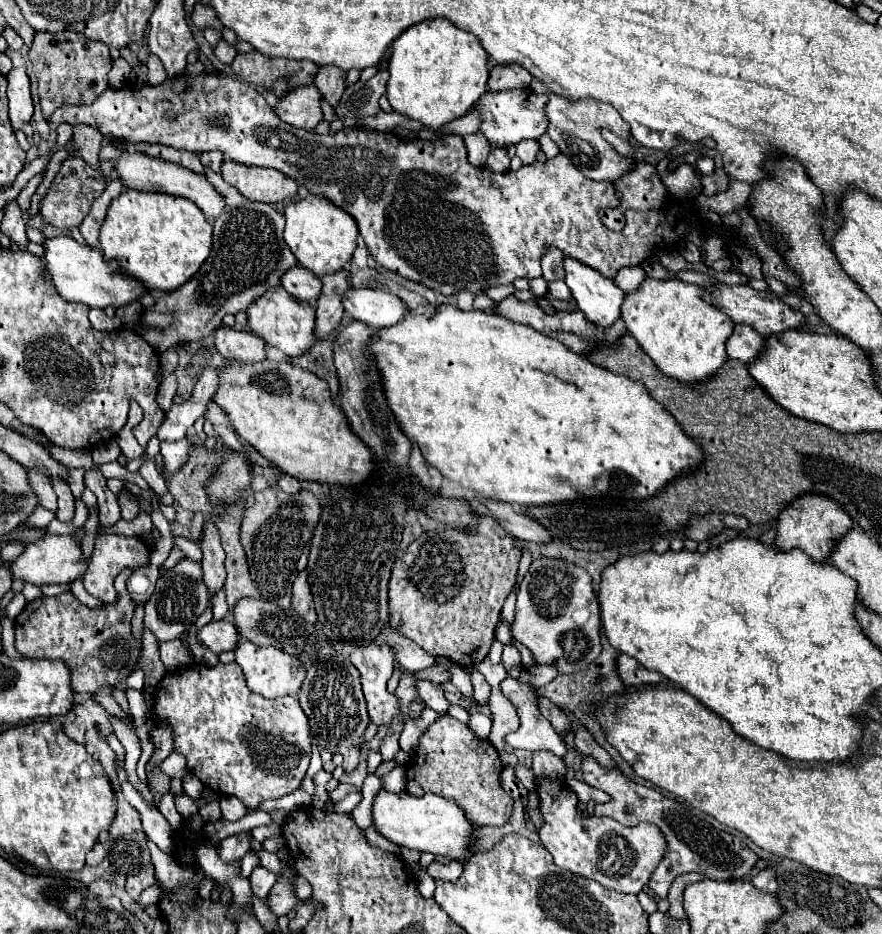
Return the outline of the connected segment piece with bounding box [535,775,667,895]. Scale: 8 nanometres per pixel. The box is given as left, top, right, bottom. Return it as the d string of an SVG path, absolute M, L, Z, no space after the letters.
M541 775L537 781L539 811L543 817L541 843L553 855L555 865L575 875L583 875L599 881L601 885L619 893L637 895L649 881L651 873L667 853L667 839L663 831L653 823L639 823L625 827L609 817L581 817L577 811L577 795L565 781Z

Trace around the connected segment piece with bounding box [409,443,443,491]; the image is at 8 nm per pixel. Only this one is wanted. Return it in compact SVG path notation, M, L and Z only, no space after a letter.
M411 443L409 469L419 477L419 481L423 483L425 489L429 489L429 491L439 491L441 481L443 481L443 475L441 475L439 469L435 469L433 465L429 465L429 463L423 459L423 455L421 455L421 451L419 451L419 447L417 447L415 443Z

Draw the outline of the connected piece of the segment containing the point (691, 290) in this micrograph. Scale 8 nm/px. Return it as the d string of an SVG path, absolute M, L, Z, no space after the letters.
M645 279L641 289L627 295L623 321L641 349L653 359L661 373L683 383L707 381L725 363L725 343L733 333L733 321L703 299L705 289L679 279Z

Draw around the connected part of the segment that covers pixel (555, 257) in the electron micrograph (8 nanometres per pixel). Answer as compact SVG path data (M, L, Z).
M549 247L541 259L541 267L543 267L543 277L547 281L557 281L557 279L563 279L565 277L565 271L563 271L563 259L565 255L555 249L555 247Z

